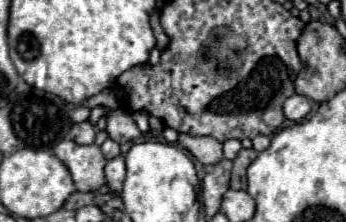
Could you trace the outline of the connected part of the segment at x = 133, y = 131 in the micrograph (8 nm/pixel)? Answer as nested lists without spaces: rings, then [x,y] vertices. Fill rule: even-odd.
[[[115,108],[109,112],[109,138],[113,138],[119,144],[125,144],[125,142],[129,142],[133,138],[141,138],[141,136],[149,138],[151,132],[143,134],[125,110]]]

